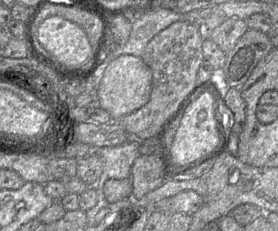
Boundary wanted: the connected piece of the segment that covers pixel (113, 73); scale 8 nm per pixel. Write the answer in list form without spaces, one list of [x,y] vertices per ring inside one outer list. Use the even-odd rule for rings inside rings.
[[[121,55],[109,64],[101,64],[94,76],[96,76],[96,90],[100,108],[106,110],[114,120],[120,120],[140,109],[150,99],[152,72],[141,57]]]

